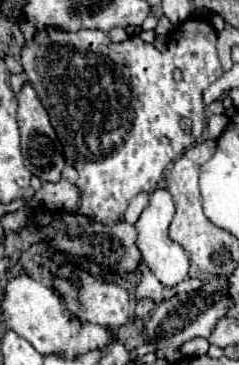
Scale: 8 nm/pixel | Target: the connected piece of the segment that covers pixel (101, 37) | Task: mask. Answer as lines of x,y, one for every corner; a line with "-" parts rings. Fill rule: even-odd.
189,19
175,27
165,53
141,41
139,35
123,43
113,43
109,35
99,29
67,33
49,27
37,31
35,37
25,43
21,53
23,71
29,75
33,89
49,113
51,125
63,145
67,163
75,165
79,173
75,183
81,191
79,215
105,225
117,223
129,201
141,191
153,193
163,177
165,167
199,141
205,127
205,107
201,93
207,85
223,75
215,43
215,27
199,19
-
175,69
183,73
181,79
173,77

